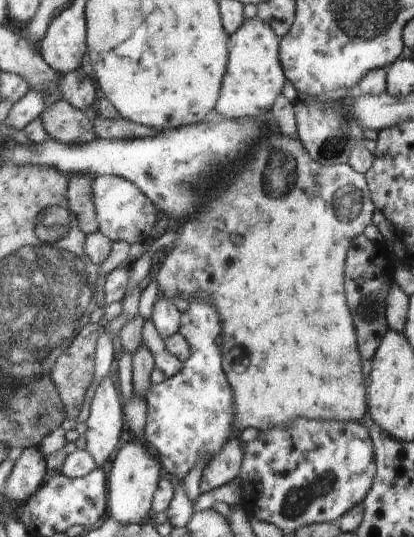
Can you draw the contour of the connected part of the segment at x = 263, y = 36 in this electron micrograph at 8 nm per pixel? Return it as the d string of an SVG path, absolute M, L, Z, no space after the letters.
M255 16L244 19L232 33L232 63L228 75L224 75L224 91L220 91L216 111L228 119L260 117L272 109L274 101L282 93L287 81L282 73L282 61L278 61L278 37L266 20Z

